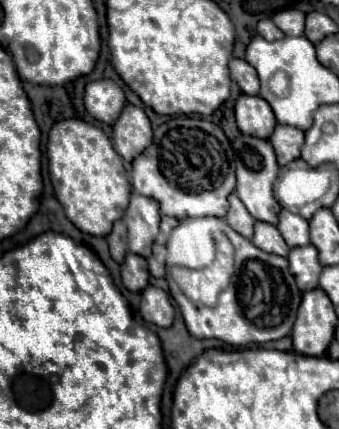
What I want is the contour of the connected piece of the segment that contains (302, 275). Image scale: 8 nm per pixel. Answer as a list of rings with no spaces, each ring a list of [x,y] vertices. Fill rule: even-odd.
[[[307,244],[307,246],[291,248],[291,252],[289,252],[287,258],[289,258],[289,270],[297,278],[299,290],[305,292],[305,290],[315,288],[317,280],[319,280],[319,274],[323,270],[323,266],[317,260],[315,246]]]

